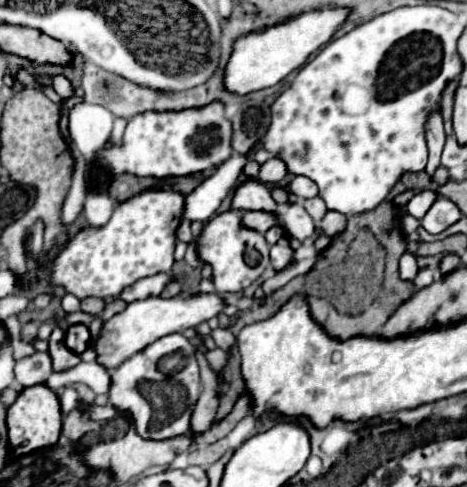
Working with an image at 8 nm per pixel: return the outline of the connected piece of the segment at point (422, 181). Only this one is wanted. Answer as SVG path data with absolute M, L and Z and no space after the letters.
M415 172L415 174L403 174L403 176L401 176L401 182L403 182L407 188L423 190L423 188L429 188L431 178L429 178L425 172Z

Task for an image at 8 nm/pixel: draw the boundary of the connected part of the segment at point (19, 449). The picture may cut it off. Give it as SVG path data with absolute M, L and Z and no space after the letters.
M47 386L25 388L7 410L7 444L13 456L31 454L57 444L61 436L61 406L59 398Z

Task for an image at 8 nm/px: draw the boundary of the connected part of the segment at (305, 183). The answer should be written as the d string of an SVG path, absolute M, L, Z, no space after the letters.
M295 176L289 184L289 190L299 198L315 198L317 196L317 186L305 176Z

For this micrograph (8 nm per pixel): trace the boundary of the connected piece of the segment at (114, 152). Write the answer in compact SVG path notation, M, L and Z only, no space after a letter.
M215 100L215 104L207 104L207 108L185 108L183 112L141 112L133 116L125 128L125 136L121 144L103 150L103 156L97 162L105 164L113 174L135 174L143 178L179 178L191 174L211 174L219 164L227 162L233 154L231 148L231 120L225 116L225 106Z

